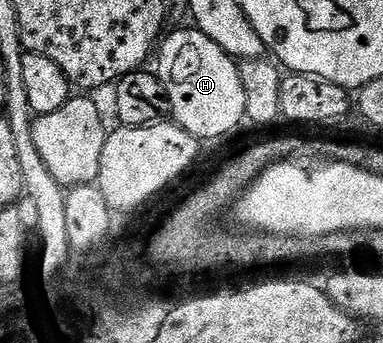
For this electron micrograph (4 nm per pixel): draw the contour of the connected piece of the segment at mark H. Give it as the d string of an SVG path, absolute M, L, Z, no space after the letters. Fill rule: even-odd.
M195 27L188 29L176 29L172 34L165 36L158 45L158 57L160 53L160 69L158 76L164 85L168 96L168 102L172 108L171 120L186 130L191 137L207 143L215 137L224 137L232 133L240 124L245 124L246 118L246 87L242 87L242 75L240 66L235 57L226 55L214 39L206 39L202 31Z

